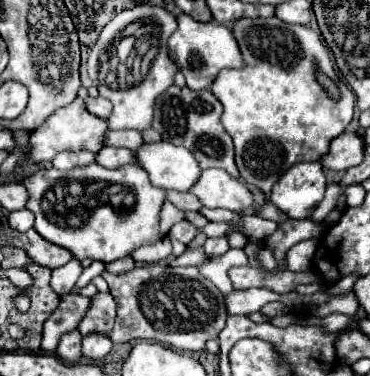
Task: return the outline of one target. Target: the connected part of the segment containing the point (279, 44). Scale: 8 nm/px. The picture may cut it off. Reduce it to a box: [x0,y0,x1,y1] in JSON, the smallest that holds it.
[210,17,354,193]

